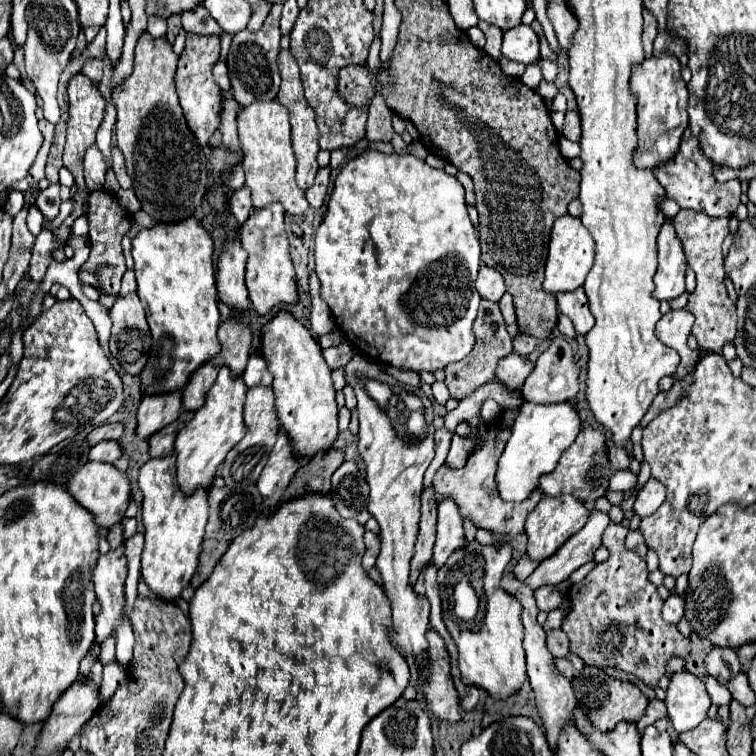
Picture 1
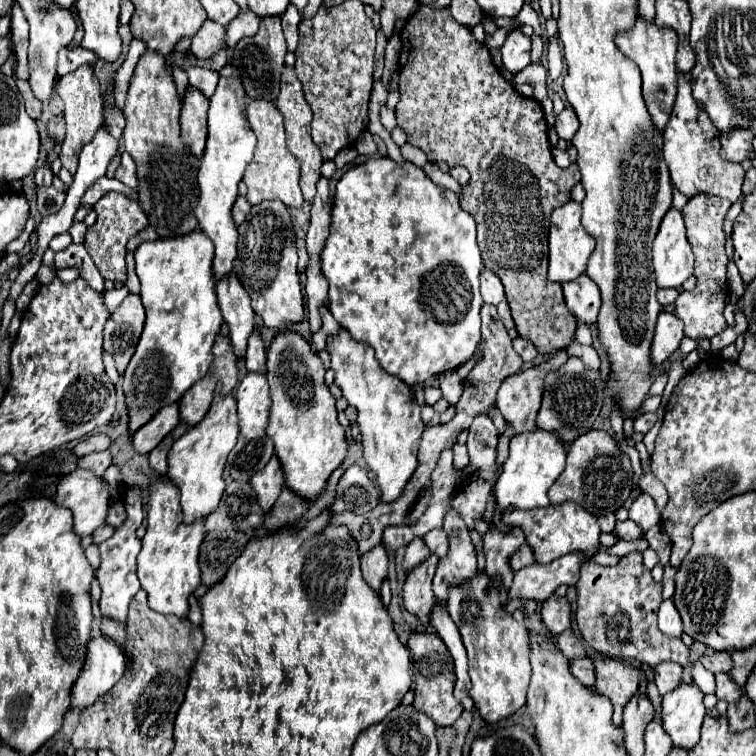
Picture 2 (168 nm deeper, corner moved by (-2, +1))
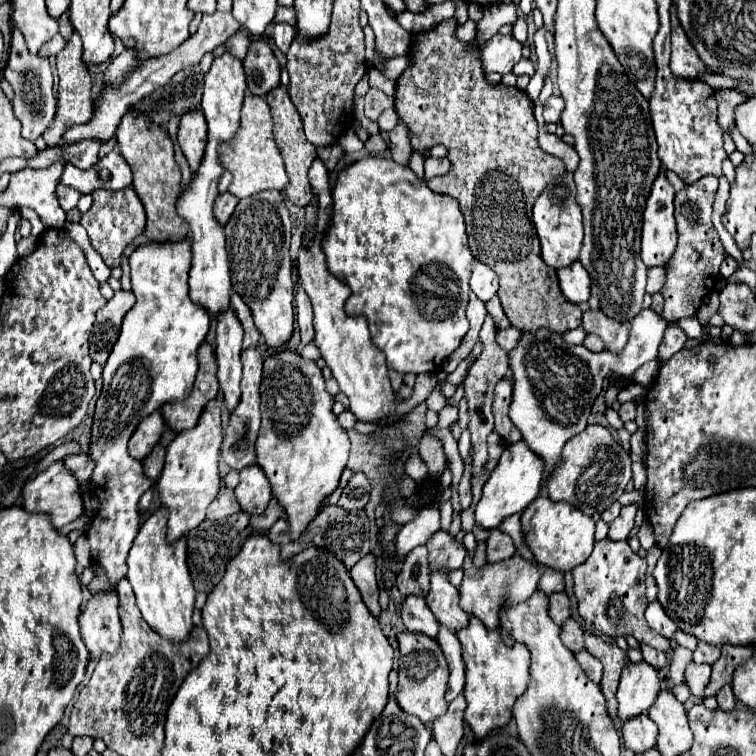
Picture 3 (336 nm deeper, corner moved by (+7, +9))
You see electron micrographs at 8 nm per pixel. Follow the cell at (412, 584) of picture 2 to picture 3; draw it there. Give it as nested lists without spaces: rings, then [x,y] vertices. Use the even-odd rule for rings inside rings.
[[[408,596],[402,604],[402,622],[408,632],[426,634],[436,640],[438,636],[438,620],[426,606],[426,600],[420,596]]]

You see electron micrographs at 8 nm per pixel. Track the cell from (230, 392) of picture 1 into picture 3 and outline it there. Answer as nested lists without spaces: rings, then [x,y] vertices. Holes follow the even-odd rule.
[[[222,394],[208,402],[204,408],[200,422],[194,430],[186,430],[176,434],[172,444],[166,450],[166,462],[162,476],[158,480],[158,494],[162,504],[168,508],[168,542],[176,542],[186,536],[194,526],[198,526],[206,518],[208,504],[216,498],[220,488],[218,476],[218,454],[222,444],[222,426],[220,426],[220,412],[222,412]]]

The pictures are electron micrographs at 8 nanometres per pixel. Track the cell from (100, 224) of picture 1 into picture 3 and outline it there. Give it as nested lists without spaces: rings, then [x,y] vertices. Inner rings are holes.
[[[128,186],[128,188],[122,188],[122,190],[96,190],[92,192],[92,208],[82,214],[82,220],[80,224],[86,228],[88,232],[88,238],[90,238],[90,244],[92,248],[104,258],[106,266],[114,268],[114,266],[120,266],[120,258],[122,258],[122,252],[124,248],[144,232],[144,222],[146,222],[146,214],[144,214],[144,206],[138,198],[138,194]]]

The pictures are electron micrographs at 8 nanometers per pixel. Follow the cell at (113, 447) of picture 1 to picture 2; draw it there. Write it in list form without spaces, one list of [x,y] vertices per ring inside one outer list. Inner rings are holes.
[[[109,450],[91,452],[79,460],[79,468],[89,468],[97,476],[103,476],[103,472],[109,468],[109,464],[111,464],[111,452]]]

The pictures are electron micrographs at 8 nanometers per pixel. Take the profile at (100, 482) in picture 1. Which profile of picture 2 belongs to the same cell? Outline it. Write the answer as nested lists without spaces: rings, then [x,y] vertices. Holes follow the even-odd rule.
[[[77,468],[57,486],[53,500],[73,512],[73,530],[79,536],[89,536],[95,528],[107,524],[109,512],[109,484],[103,478],[95,478],[91,470]]]

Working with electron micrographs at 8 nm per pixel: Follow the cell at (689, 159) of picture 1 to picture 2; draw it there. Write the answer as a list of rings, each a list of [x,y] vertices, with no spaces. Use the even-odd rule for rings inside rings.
[[[679,72],[679,92],[673,106],[671,122],[665,126],[663,132],[663,156],[671,174],[671,184],[687,198],[697,194],[711,194],[719,198],[727,198],[729,202],[737,202],[741,196],[741,184],[745,178],[745,172],[741,166],[723,162],[719,158],[719,132],[713,126],[713,122],[707,118],[707,114],[695,104],[691,96],[691,84],[683,78],[683,72]]]

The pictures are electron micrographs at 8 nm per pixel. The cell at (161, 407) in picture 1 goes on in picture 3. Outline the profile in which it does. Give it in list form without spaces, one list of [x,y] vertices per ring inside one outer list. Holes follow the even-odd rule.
[[[154,412],[148,418],[144,418],[128,442],[130,456],[142,462],[152,452],[152,448],[158,444],[164,430],[166,430],[166,424],[160,412]]]

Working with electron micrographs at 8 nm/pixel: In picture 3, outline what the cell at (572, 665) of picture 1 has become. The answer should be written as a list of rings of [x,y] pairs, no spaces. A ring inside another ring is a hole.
[[[588,650],[578,652],[576,660],[580,662],[580,666],[584,668],[584,672],[588,674],[588,678],[592,682],[600,682],[602,680],[602,662],[598,662],[598,658],[594,658]]]

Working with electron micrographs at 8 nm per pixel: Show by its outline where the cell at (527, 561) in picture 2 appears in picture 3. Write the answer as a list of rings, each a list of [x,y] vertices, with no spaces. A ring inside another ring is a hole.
[[[492,530],[486,544],[488,544],[488,562],[490,564],[512,558],[516,554],[516,546],[514,546],[512,538],[500,530]]]

